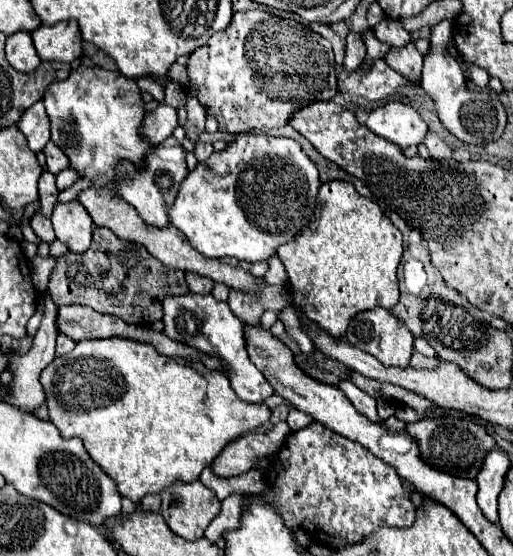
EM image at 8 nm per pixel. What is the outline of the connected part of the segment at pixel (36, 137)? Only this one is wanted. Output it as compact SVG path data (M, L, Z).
M37 102L37 104L33 104L33 108L27 108L23 112L17 128L25 134L29 148L33 152L41 152L45 148L45 144L49 142L49 118L45 114L43 102Z

